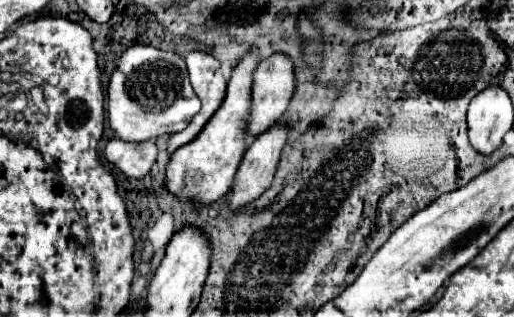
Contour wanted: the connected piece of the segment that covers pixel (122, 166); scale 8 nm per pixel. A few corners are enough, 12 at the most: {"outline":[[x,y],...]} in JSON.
{"outline":[[111,139],[105,159],[127,177],[143,179],[157,159],[153,141]]}

